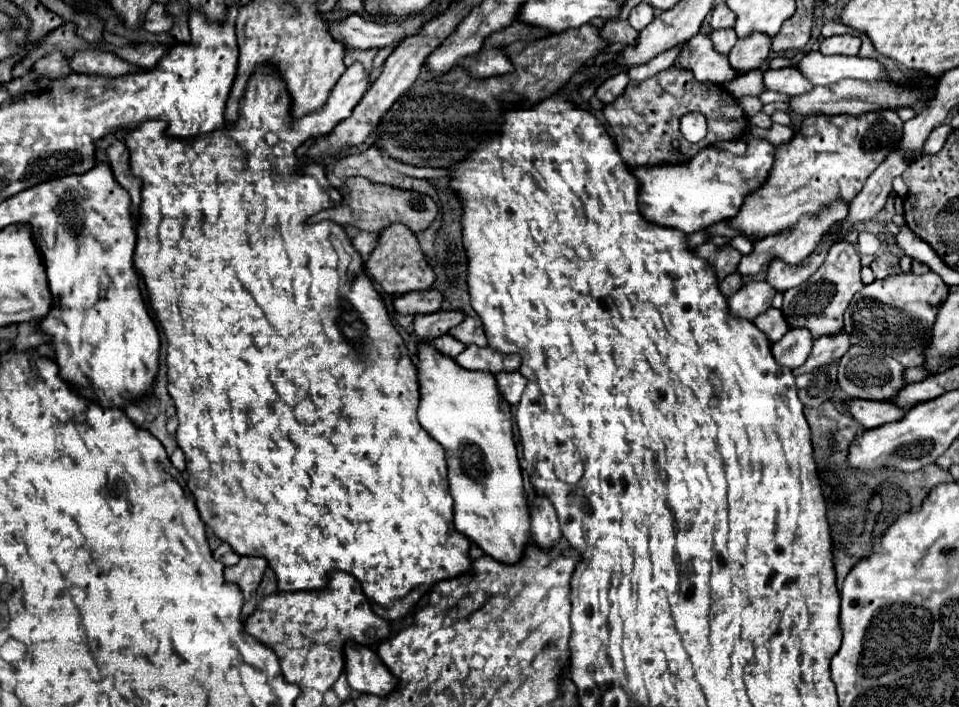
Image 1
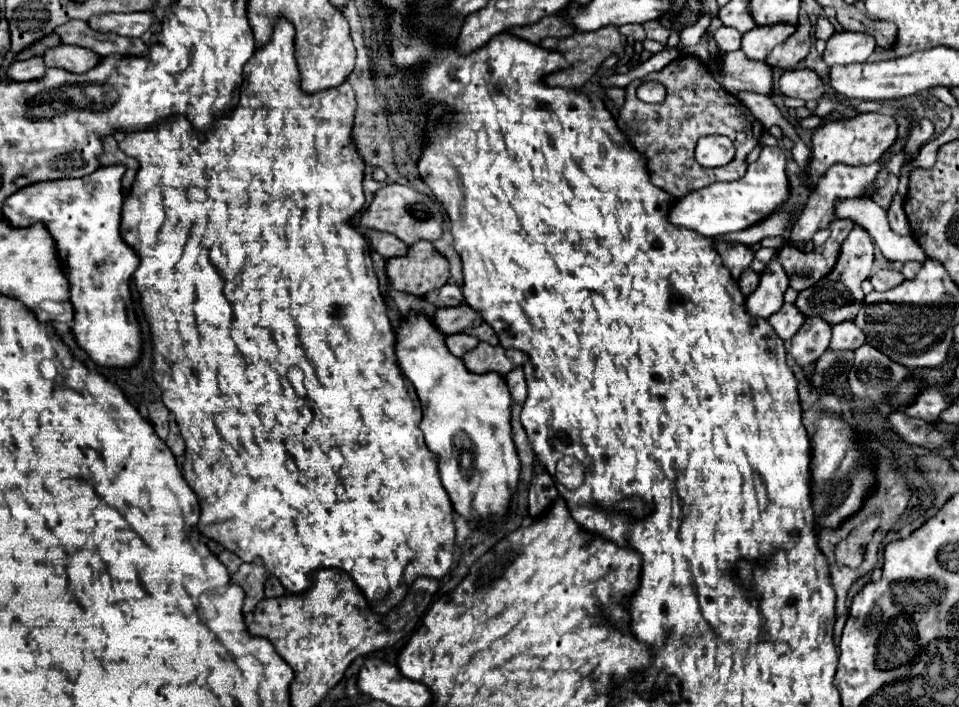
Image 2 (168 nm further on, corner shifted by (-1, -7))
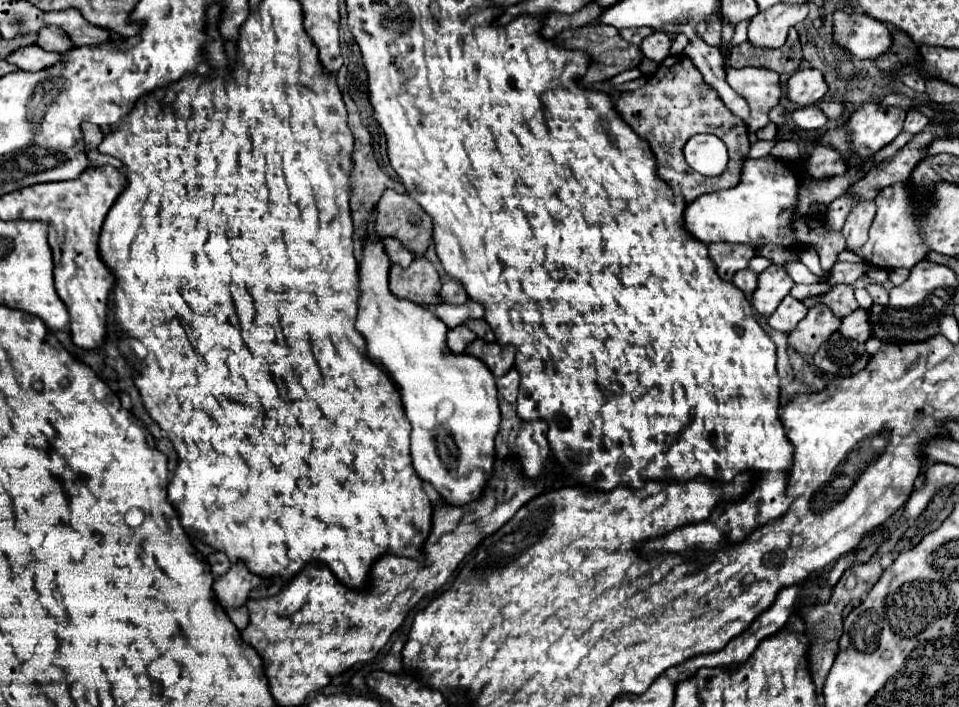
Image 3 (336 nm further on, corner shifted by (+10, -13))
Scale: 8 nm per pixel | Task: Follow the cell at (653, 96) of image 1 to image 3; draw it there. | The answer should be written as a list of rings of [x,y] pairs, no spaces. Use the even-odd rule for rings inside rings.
[[[685,54],[667,56],[653,76],[647,78],[645,86],[633,92],[623,92],[615,104],[619,116],[643,138],[649,142],[651,152],[657,160],[657,176],[665,180],[675,194],[681,194],[685,202],[693,202],[701,194],[717,192],[723,188],[733,188],[739,184],[741,166],[749,152],[747,124],[733,116],[727,106],[721,102],[717,92],[703,82],[701,72],[685,58]],[[695,134],[715,134],[729,148],[727,170],[717,178],[707,178],[691,170],[683,158],[683,144]]]

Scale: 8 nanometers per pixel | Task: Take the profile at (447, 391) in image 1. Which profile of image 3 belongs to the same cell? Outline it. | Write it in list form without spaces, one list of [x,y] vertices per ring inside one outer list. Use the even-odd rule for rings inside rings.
[[[367,240],[363,246],[363,262],[359,264],[361,298],[355,326],[365,336],[369,358],[379,364],[389,378],[393,378],[393,384],[401,394],[401,402],[413,428],[411,458],[415,472],[421,480],[431,482],[449,506],[465,506],[483,494],[495,466],[495,436],[499,432],[499,400],[495,378],[489,368],[479,362],[479,358],[469,354],[449,354],[449,348],[445,346],[447,326],[431,310],[391,294],[387,286],[389,266],[391,262],[383,252],[381,242]]]

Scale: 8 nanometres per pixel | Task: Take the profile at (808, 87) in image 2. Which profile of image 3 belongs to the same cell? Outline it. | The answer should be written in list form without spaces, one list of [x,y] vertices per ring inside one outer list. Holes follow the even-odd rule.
[[[815,68],[799,70],[785,82],[785,96],[799,108],[821,102],[825,92],[827,84],[823,80],[823,74]]]

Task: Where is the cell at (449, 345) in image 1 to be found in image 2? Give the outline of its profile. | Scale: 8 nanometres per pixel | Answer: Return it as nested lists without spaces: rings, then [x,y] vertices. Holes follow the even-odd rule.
[[[464,332],[452,334],[452,336],[446,338],[448,350],[450,350],[454,356],[458,356],[458,358],[462,358],[462,356],[464,356],[468,350],[472,350],[478,342],[480,342],[480,340],[478,340],[476,336],[470,336],[470,334],[464,334]]]

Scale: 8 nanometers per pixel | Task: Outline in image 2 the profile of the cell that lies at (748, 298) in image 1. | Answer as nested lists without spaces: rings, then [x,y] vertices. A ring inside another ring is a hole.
[[[778,260],[768,264],[768,270],[762,274],[758,288],[746,298],[746,308],[750,314],[760,318],[770,318],[784,304],[784,292],[788,290],[788,276]]]

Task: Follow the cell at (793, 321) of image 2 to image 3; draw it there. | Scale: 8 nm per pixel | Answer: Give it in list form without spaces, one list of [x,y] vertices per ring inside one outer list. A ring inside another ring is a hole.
[[[785,296],[777,306],[777,310],[767,318],[767,322],[773,330],[781,330],[789,334],[797,326],[797,322],[805,318],[805,314],[807,314],[807,308],[799,300],[795,300],[793,296]]]

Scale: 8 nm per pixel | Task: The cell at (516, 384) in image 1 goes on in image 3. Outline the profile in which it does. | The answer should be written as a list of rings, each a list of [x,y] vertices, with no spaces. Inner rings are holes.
[[[513,368],[513,370],[509,370],[505,376],[501,376],[499,380],[497,380],[497,390],[499,390],[499,394],[507,400],[507,402],[515,402],[515,398],[517,398],[517,390],[519,390],[519,374],[517,374],[517,370]]]

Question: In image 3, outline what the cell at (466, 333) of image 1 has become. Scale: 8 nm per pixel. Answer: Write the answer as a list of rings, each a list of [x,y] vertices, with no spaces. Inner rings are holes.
[[[481,318],[481,320],[467,320],[465,326],[469,326],[469,328],[475,332],[475,336],[481,338],[481,340],[485,340],[485,342],[493,342],[493,340],[495,340],[489,324],[485,324],[483,318]]]

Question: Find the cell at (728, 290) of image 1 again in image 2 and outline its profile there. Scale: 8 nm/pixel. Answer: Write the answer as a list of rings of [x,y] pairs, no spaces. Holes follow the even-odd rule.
[[[744,270],[742,272],[742,276],[740,276],[740,280],[738,280],[738,284],[740,284],[740,290],[742,290],[742,294],[750,294],[750,292],[754,292],[756,290],[756,286],[758,286],[758,282],[760,282],[760,274],[758,272],[754,272],[754,270]]]

